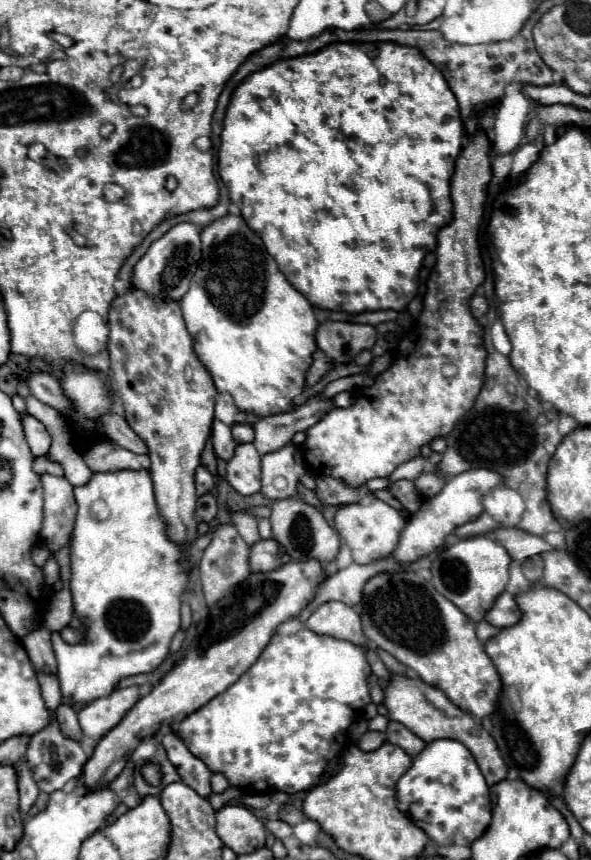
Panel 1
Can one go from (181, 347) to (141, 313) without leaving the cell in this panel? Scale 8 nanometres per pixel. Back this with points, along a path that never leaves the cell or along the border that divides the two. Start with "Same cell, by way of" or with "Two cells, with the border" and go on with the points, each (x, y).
Same cell, by way of (176, 352), (160, 337)

